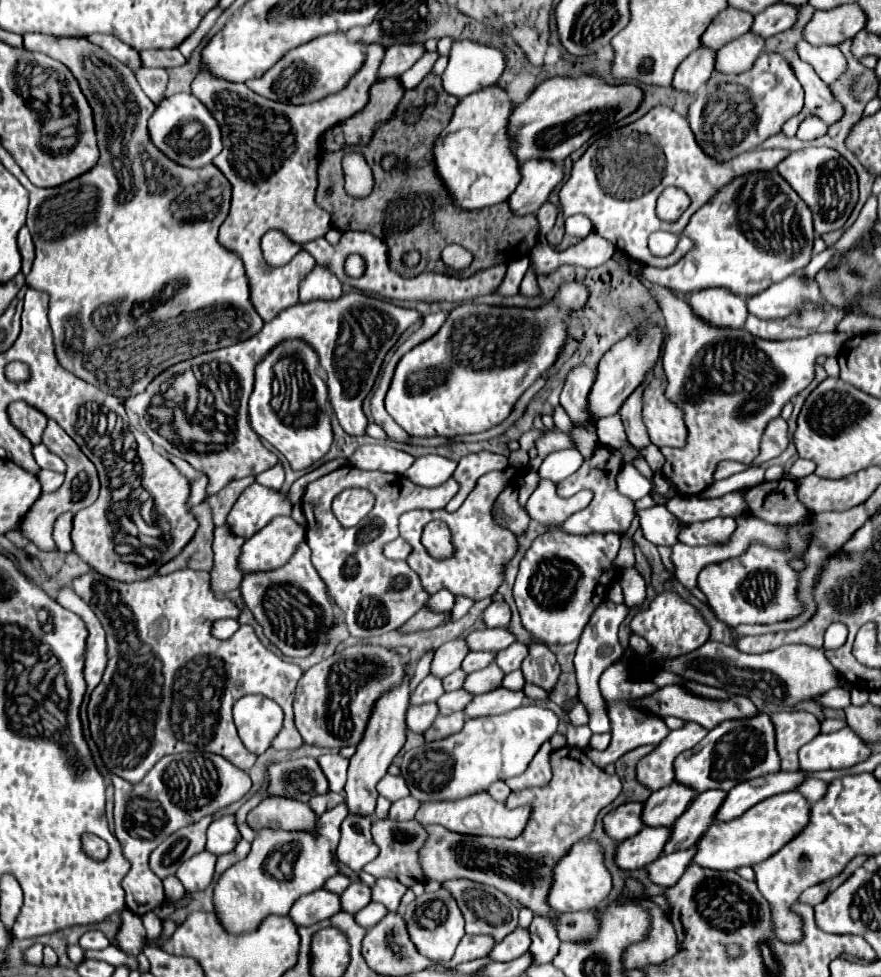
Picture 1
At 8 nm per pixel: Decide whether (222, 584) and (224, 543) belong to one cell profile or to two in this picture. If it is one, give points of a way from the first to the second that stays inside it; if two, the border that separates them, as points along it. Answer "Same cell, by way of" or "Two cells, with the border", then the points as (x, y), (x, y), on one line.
Same cell, by way of (224, 564)

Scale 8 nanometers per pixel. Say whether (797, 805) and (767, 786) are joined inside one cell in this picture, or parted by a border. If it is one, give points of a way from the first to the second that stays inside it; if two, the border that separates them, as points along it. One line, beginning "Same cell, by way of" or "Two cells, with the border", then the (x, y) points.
Two cells, with the border (726, 822), (739, 818), (739, 816), (747, 813), (747, 810), (759, 805), (759, 802), (766, 801), (767, 798), (775, 797), (777, 794), (798, 791)

